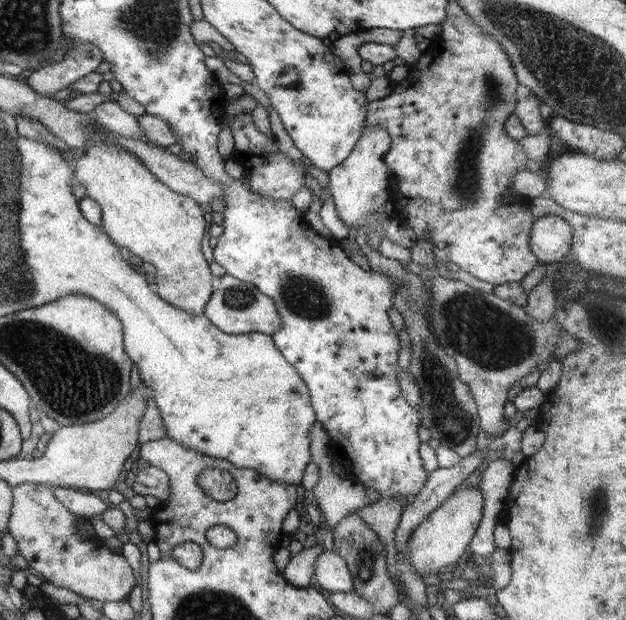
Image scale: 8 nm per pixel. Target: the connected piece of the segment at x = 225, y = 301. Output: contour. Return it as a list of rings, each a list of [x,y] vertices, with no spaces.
[[[226,274],[219,278],[215,285],[203,312],[214,327],[226,335],[258,332],[272,336],[274,332],[278,332],[278,328],[282,325],[274,301],[258,291],[253,284],[242,282]]]

